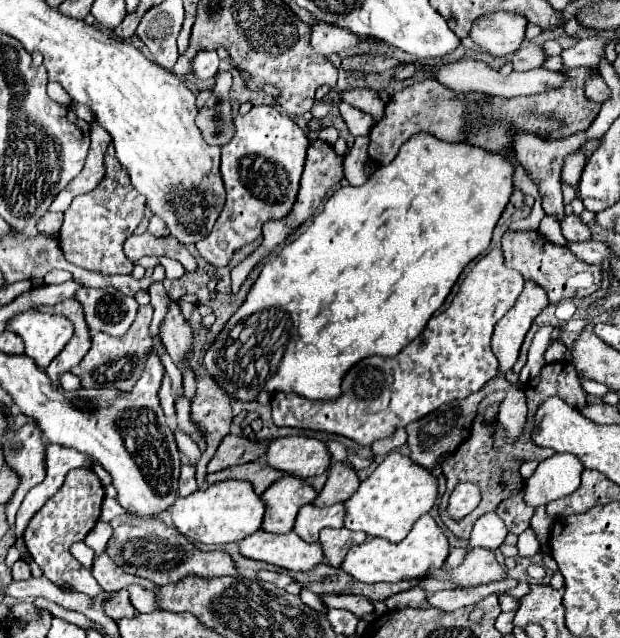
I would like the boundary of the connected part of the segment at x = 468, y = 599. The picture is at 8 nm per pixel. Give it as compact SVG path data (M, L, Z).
M502 579L498 583L488 583L488 585L476 585L476 587L468 587L468 589L454 589L454 591L438 591L434 595L430 595L428 607L434 607L438 611L456 611L460 607L468 607L478 603L480 599L496 593L502 595L508 589L512 589L518 581L516 579Z

